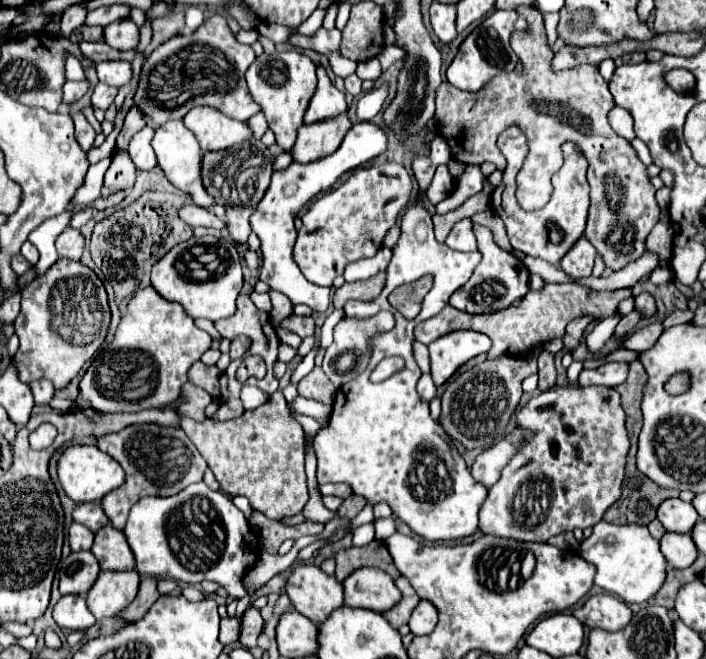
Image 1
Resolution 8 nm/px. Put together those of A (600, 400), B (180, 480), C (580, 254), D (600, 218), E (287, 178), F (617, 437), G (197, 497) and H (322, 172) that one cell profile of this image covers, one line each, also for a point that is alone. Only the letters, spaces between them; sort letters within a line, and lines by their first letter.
A F
B
C
D
E H
G

